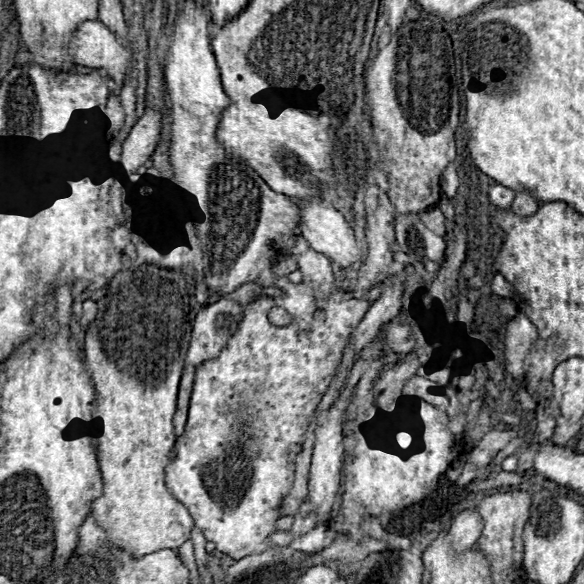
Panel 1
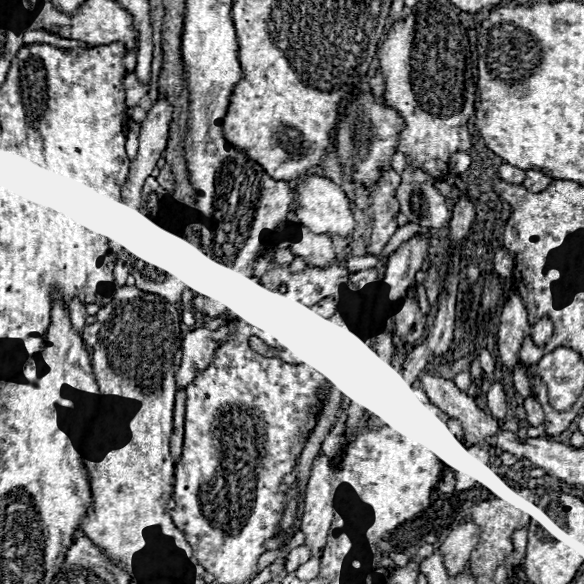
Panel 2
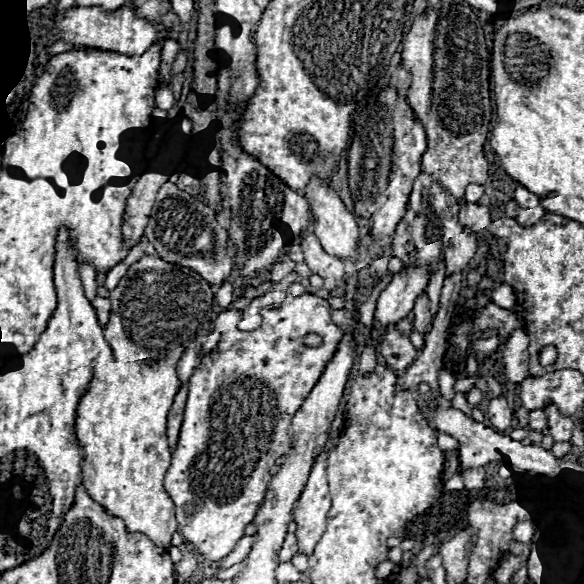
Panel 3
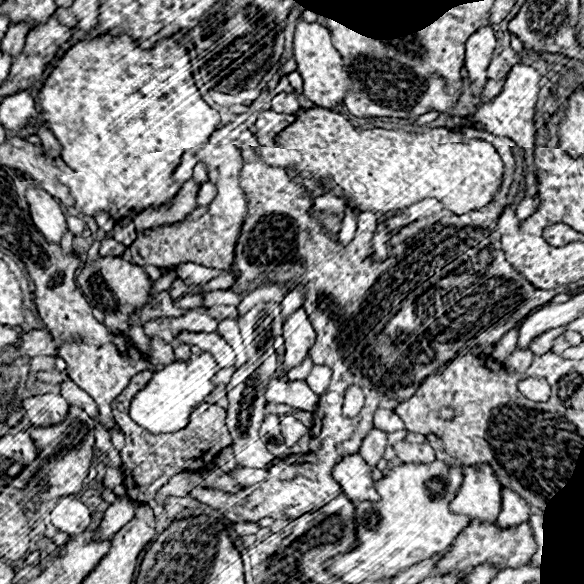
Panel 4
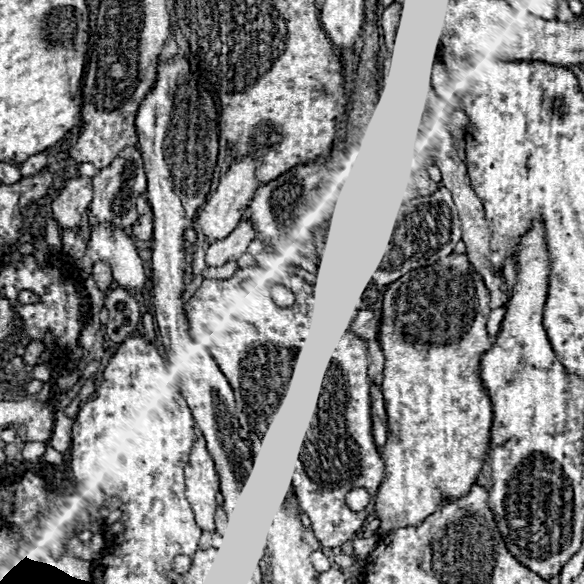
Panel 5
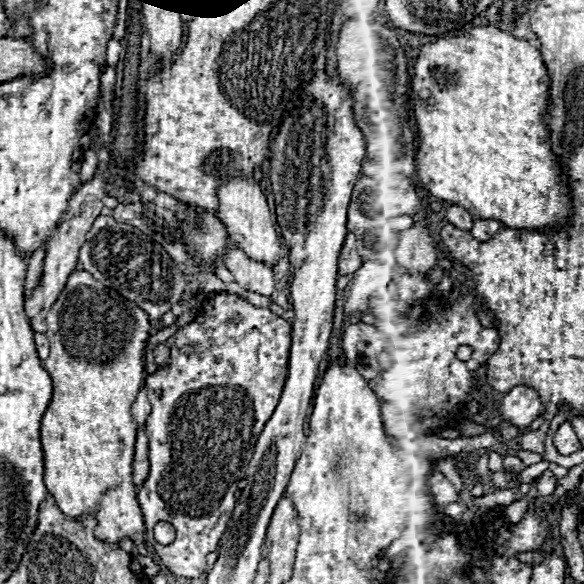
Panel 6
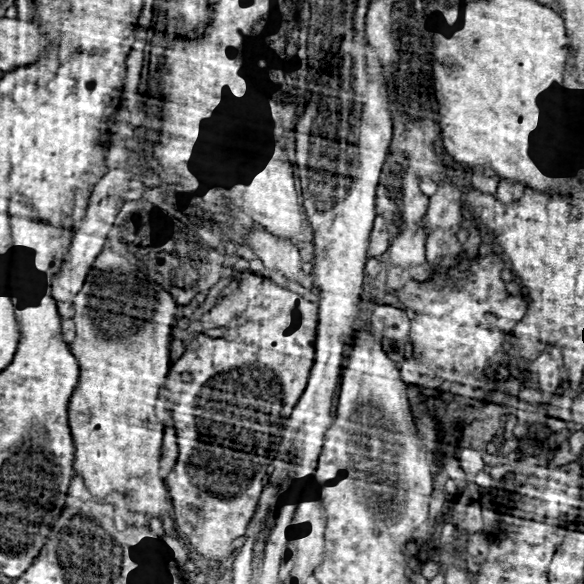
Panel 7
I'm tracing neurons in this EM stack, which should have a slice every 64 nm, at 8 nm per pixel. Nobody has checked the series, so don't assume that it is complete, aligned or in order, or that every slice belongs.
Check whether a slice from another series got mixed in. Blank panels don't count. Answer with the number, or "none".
4

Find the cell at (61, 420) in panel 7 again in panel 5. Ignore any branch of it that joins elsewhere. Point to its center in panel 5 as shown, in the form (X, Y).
(541, 467)

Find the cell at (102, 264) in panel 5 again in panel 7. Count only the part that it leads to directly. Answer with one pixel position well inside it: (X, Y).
(396, 279)

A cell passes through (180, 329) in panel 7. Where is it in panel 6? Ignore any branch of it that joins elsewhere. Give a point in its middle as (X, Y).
(161, 352)

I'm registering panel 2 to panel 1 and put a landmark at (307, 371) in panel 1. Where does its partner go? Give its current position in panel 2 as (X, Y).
(295, 405)

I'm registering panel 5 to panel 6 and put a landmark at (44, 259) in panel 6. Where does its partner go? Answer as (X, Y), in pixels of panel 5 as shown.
(493, 234)

